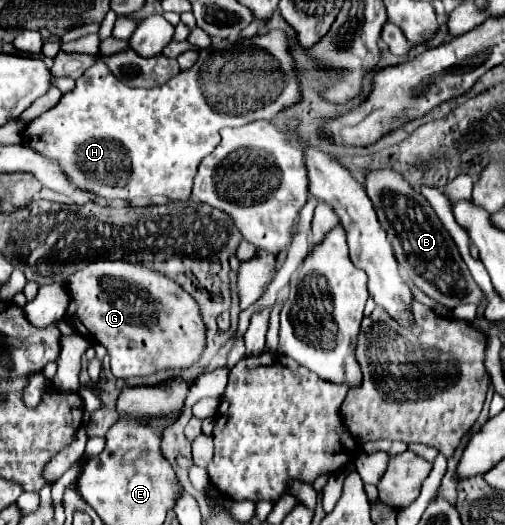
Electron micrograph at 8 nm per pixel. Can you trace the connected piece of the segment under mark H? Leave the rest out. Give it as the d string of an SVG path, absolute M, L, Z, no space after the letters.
M275 28L251 38L211 42L211 46L199 50L195 66L181 70L161 88L141 90L123 86L123 82L103 66L103 60L97 58L95 64L77 78L73 92L63 94L51 110L27 124L21 134L21 144L37 154L57 160L59 168L75 188L99 198L131 202L135 198L165 196L169 200L185 200L191 196L199 162L219 144L221 128L245 126L255 120L273 120L279 112L301 100L301 84L295 60L289 54L287 34Z

